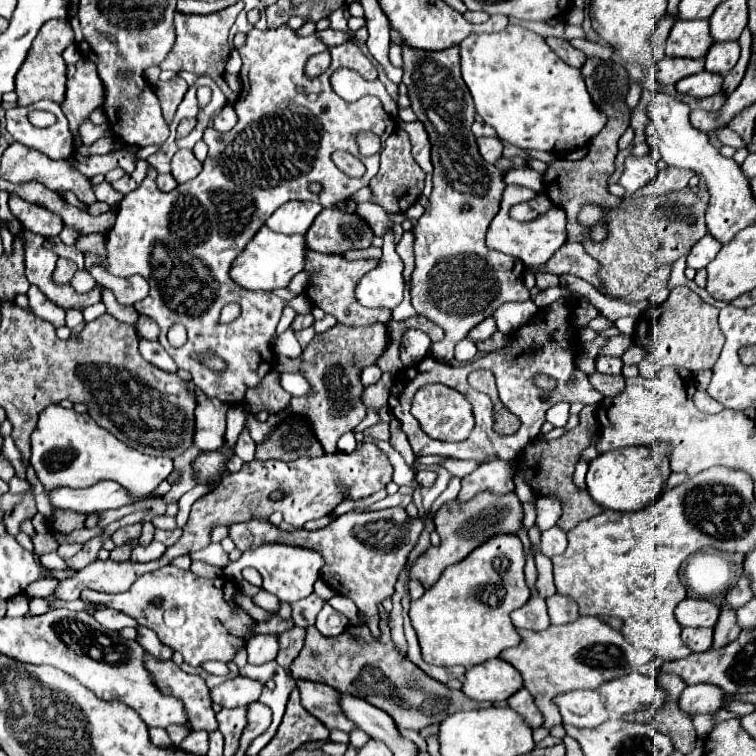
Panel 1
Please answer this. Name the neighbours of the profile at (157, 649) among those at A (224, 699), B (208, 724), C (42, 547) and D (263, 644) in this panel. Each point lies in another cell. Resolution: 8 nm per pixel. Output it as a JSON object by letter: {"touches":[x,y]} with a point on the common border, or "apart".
{"A":"apart","B":{"touches":[155,656]},"C":"apart","D":"apart"}

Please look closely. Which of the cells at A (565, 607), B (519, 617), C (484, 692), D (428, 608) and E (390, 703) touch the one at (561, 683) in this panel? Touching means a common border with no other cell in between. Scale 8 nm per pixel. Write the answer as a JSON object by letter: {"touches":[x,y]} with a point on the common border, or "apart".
{"A":{"touches":[565,623]},"B":{"touches":[532,629]},"C":{"touches":[514,668]},"D":{"touches":[514,645]},"E":"apart"}

